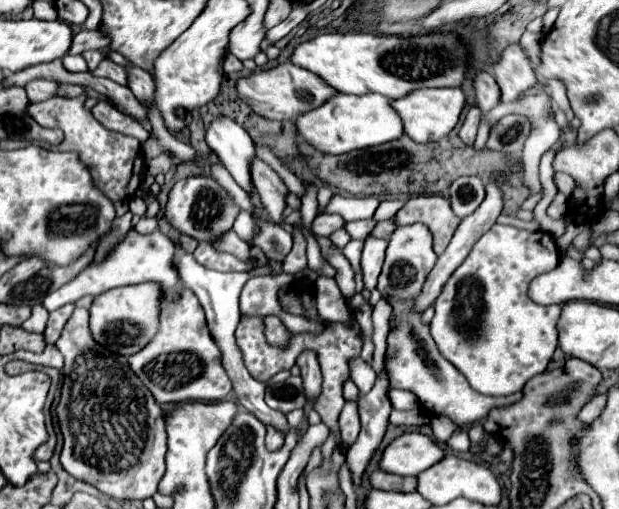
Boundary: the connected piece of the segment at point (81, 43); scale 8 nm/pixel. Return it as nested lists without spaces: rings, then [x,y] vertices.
[[[81,30],[75,34],[73,38],[73,46],[71,46],[71,54],[81,54],[85,50],[97,50],[97,48],[107,48],[111,44],[111,38],[107,38],[105,34],[99,34],[99,30],[89,32],[89,30]]]

